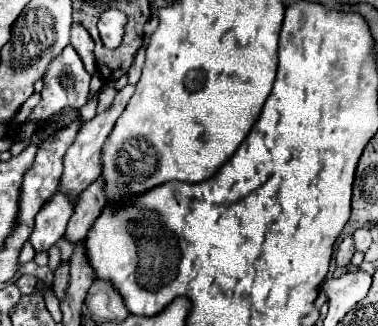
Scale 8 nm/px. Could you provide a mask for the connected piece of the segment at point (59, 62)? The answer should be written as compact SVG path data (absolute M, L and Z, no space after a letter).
M67 45L67 49L63 49L63 53L61 53L59 57L55 57L55 61L51 61L51 65L47 65L47 69L45 69L45 73L43 73L41 101L39 101L39 105L33 109L33 113L27 117L25 123L47 121L47 119L53 117L55 113L61 113L65 107L81 109L81 107L87 103L89 81L91 81L91 75L85 71L83 61L81 61L79 55L75 53L75 49L73 49L71 45Z

